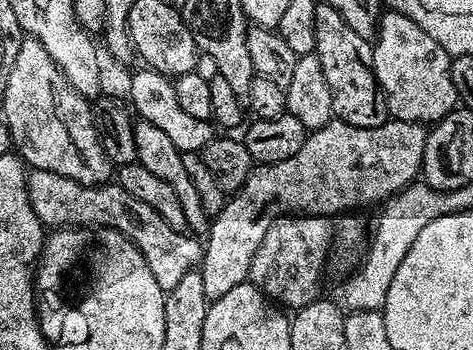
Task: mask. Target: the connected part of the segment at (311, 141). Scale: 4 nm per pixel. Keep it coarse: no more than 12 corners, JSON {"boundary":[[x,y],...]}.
{"boundary":[[333,118],[255,166],[205,232],[207,299],[249,280],[275,219],[381,204],[427,134]]}

